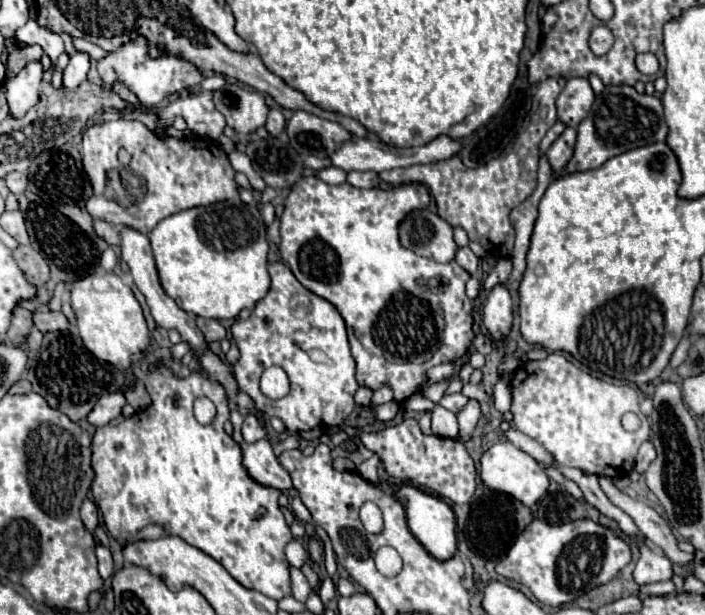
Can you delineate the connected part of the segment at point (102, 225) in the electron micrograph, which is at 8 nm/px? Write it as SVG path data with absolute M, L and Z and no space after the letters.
M95 220L95 232L97 232L97 236L101 236L107 244L111 244L111 246L117 246L119 244L119 232L117 232L117 228L113 228L109 222L105 222L105 220Z

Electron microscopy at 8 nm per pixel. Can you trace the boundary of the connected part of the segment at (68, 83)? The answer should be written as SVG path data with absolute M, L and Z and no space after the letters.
M77 52L71 56L69 64L63 70L63 88L79 88L89 72L89 56L85 52Z

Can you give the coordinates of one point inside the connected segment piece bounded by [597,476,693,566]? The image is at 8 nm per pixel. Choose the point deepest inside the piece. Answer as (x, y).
(653, 527)

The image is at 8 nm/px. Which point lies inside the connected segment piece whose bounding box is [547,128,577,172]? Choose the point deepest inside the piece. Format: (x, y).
(561, 150)

